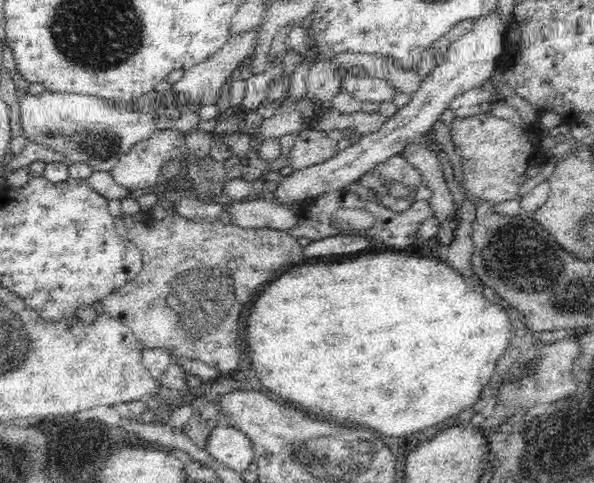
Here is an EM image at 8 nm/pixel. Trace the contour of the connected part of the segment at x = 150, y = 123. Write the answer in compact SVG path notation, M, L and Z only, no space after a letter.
M16 91L16 96L20 105L20 124L28 141L60 152L72 163L85 162L94 171L109 172L122 154L157 131L158 117L128 110L130 104L117 106L112 100L64 92L44 91L40 96L32 96L28 91L24 94Z

